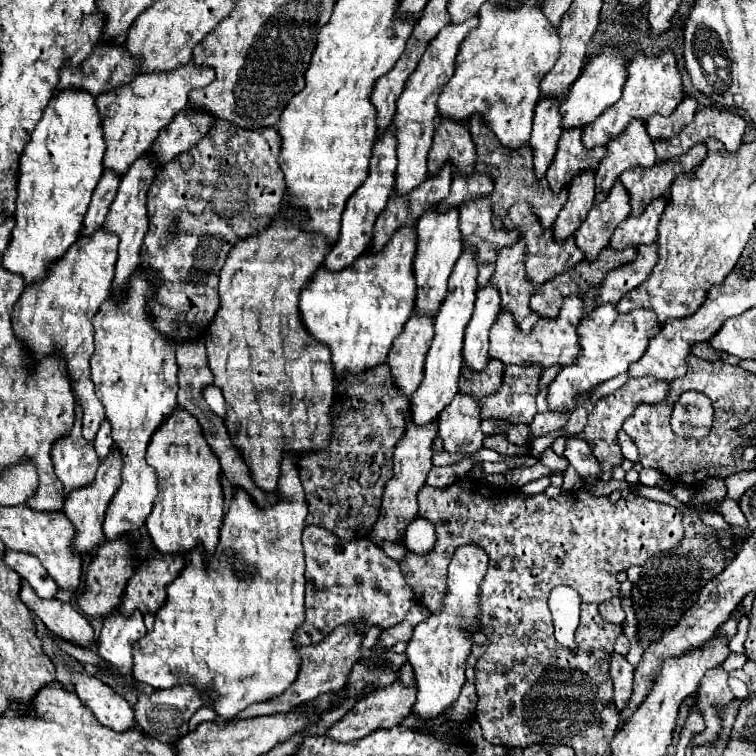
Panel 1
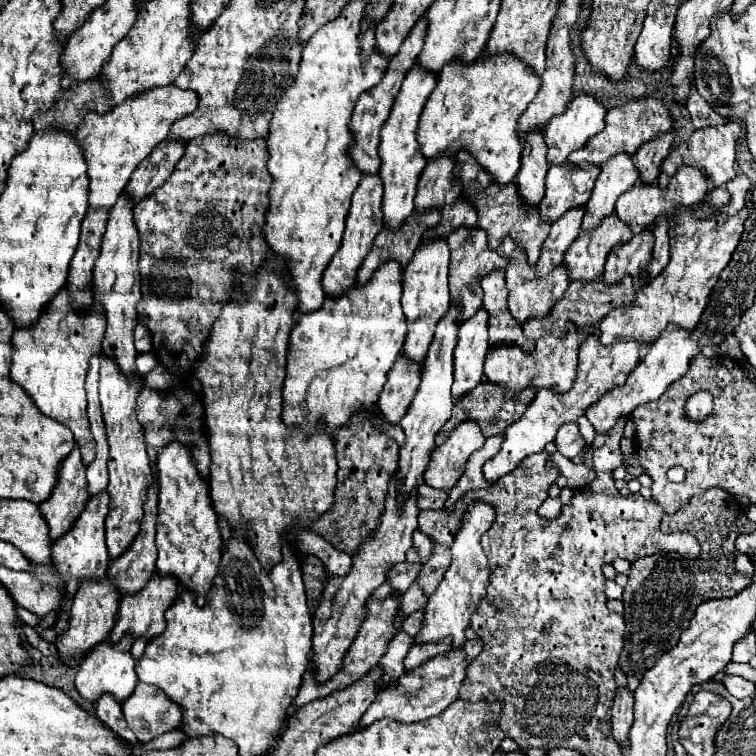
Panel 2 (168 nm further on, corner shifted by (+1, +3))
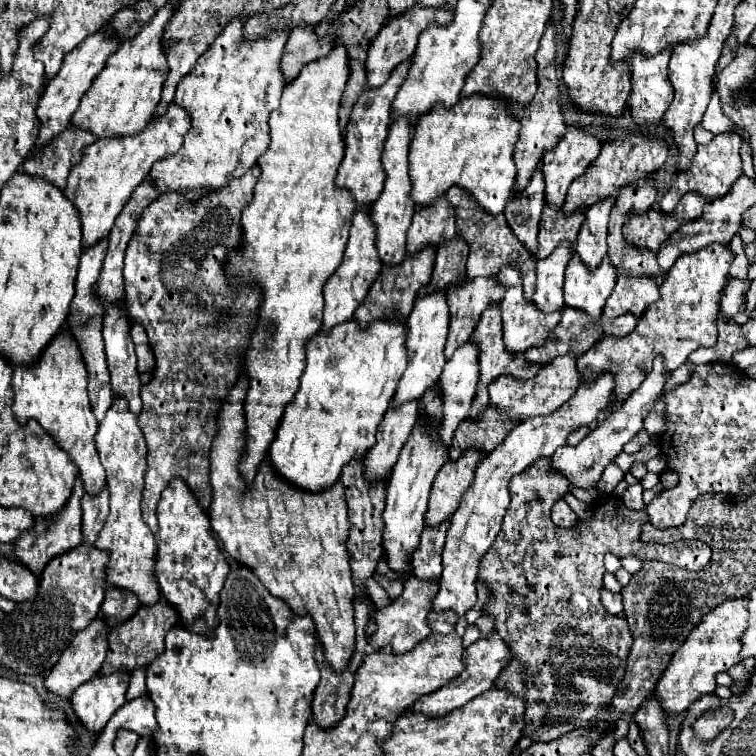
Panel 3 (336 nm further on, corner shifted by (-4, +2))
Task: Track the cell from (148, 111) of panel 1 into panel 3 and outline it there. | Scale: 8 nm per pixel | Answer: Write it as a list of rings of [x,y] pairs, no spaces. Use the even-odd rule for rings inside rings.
[[[171,102],[167,112],[159,118],[151,118],[147,126],[133,136],[113,136],[99,138],[93,144],[83,148],[83,156],[77,166],[71,168],[65,194],[71,198],[81,214],[81,230],[83,244],[91,246],[99,238],[105,238],[113,228],[117,214],[123,210],[131,192],[141,184],[141,180],[149,174],[151,166],[169,154],[175,154],[183,142],[183,134],[191,128],[191,114],[179,104]]]

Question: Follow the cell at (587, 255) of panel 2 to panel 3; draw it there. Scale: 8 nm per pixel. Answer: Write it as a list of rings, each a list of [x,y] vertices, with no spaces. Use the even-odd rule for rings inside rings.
[[[575,254],[565,270],[565,304],[585,310],[593,322],[597,322],[615,282],[617,268],[611,264],[609,256],[605,256],[595,270],[589,270],[587,264]]]

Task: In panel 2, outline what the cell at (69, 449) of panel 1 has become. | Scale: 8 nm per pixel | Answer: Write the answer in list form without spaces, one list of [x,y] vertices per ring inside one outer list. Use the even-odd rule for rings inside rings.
[[[78,447],[62,461],[58,485],[50,499],[40,503],[40,513],[50,527],[50,541],[54,543],[62,533],[70,531],[70,525],[78,519],[88,501],[86,491],[86,467],[80,459]]]

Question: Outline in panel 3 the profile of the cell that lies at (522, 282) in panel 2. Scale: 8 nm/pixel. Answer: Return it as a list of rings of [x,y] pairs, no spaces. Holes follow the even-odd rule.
[[[507,264],[503,266],[503,270],[499,270],[499,282],[503,282],[505,286],[505,298],[501,300],[501,316],[503,316],[503,340],[507,350],[513,352],[525,352],[531,346],[541,346],[545,342],[545,338],[549,336],[549,332],[559,324],[563,310],[555,310],[555,312],[543,312],[539,310],[531,300],[525,300],[523,296],[523,282],[521,282],[521,272],[515,264]]]

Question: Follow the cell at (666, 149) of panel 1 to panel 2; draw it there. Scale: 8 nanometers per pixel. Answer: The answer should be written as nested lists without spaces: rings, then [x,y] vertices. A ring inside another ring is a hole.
[[[730,121],[722,127],[706,127],[706,129],[694,131],[690,135],[690,139],[686,141],[686,149],[674,149],[670,153],[670,157],[666,157],[666,161],[662,163],[660,177],[658,177],[658,185],[666,187],[670,183],[670,177],[682,165],[692,165],[692,167],[702,169],[712,187],[720,187],[720,185],[728,183],[730,179],[736,177],[734,163],[736,163],[736,141],[738,141],[738,137],[740,137],[740,125],[736,121]]]

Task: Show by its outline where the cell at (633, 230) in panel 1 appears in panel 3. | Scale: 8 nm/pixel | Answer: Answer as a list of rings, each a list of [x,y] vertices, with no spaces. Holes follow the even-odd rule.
[[[623,274],[617,278],[617,284],[607,298],[603,308],[603,320],[613,320],[619,314],[633,312],[641,316],[647,304],[659,298],[659,282],[653,276],[629,276]]]

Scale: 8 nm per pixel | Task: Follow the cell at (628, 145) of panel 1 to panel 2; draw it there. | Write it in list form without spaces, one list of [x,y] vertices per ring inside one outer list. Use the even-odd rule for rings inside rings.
[[[616,155],[600,167],[600,175],[592,189],[592,197],[584,207],[582,231],[592,231],[608,215],[614,213],[616,199],[620,193],[630,189],[638,181],[638,171],[630,155]]]

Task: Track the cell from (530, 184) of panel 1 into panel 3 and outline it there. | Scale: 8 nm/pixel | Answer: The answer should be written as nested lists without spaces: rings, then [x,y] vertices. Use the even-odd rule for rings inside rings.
[[[453,186],[447,190],[447,198],[451,202],[451,206],[455,208],[455,218],[457,218],[457,234],[461,238],[467,240],[469,244],[469,258],[467,258],[467,274],[471,274],[471,278],[475,276],[491,276],[497,274],[501,266],[509,264],[509,262],[517,262],[523,274],[523,290],[527,294],[527,298],[533,296],[535,292],[535,278],[537,278],[537,256],[531,254],[519,240],[517,236],[511,232],[511,226],[507,224],[503,214],[491,216],[489,212],[485,212],[481,206],[477,206],[477,200],[469,194],[469,190],[461,188],[461,186]]]

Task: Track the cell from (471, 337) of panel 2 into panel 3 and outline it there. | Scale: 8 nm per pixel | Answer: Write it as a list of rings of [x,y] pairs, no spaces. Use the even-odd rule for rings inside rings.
[[[467,342],[455,350],[451,360],[447,360],[443,374],[439,378],[439,388],[443,392],[443,422],[439,426],[439,438],[443,440],[443,444],[447,444],[447,446],[451,444],[455,426],[463,418],[469,416],[471,402],[473,402],[475,392],[477,392],[477,382],[479,382],[479,344]]]

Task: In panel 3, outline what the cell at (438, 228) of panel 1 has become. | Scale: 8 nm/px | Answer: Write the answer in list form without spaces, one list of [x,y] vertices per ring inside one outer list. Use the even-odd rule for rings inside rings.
[[[437,290],[431,294],[419,296],[407,318],[407,326],[411,332],[407,336],[409,362],[407,362],[407,370],[403,372],[403,376],[397,384],[397,392],[393,398],[395,406],[409,402],[409,400],[419,400],[423,396],[423,392],[431,384],[435,384],[439,380],[439,374],[443,372],[443,366],[445,366],[443,348],[445,348],[445,338],[447,338],[447,328],[449,328],[449,306],[447,306],[445,290]]]

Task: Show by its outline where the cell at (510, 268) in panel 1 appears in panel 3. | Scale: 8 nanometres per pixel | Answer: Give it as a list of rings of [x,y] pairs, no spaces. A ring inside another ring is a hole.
[[[489,304],[489,308],[483,312],[477,328],[475,328],[475,334],[471,336],[477,344],[479,344],[479,366],[481,366],[481,376],[479,376],[479,386],[477,386],[477,394],[475,394],[475,402],[471,406],[471,414],[469,418],[477,418],[479,412],[483,412],[487,408],[487,402],[489,402],[489,394],[487,394],[487,384],[491,380],[495,380],[497,376],[501,374],[511,374],[515,378],[521,378],[521,380],[527,380],[527,378],[533,378],[537,372],[539,372],[539,364],[531,364],[525,360],[525,354],[513,354],[505,348],[505,342],[503,342],[503,324],[501,324],[501,308],[499,304]]]

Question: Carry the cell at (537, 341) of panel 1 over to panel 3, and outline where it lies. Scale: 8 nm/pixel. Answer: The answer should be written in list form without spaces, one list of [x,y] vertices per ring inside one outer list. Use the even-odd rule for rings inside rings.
[[[565,354],[553,358],[547,366],[541,366],[537,376],[531,380],[519,380],[511,374],[503,374],[495,378],[489,384],[489,404],[495,406],[497,410],[507,410],[507,418],[515,418],[515,420],[523,420],[539,414],[551,414],[575,394],[579,380],[581,380],[581,372],[577,368],[575,354]]]

